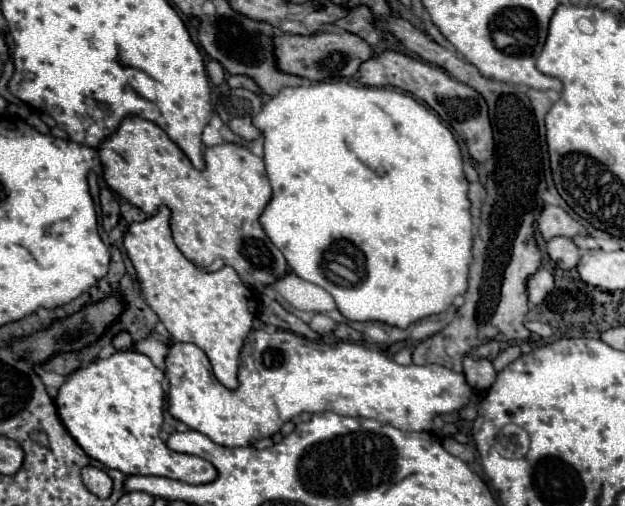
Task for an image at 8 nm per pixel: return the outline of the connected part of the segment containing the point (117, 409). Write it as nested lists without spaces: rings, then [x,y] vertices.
[[[123,350],[115,352],[111,358],[95,360],[87,368],[81,368],[73,372],[67,382],[61,386],[57,394],[57,410],[59,418],[69,430],[69,434],[77,440],[77,444],[95,460],[99,460],[107,468],[115,468],[123,474],[141,474],[141,476],[163,476],[181,480],[187,484],[207,484],[217,478],[217,470],[213,464],[199,456],[191,454],[179,454],[167,448],[167,444],[161,440],[159,432],[163,426],[163,404],[165,404],[165,390],[163,390],[165,374],[153,362],[135,350]]]

